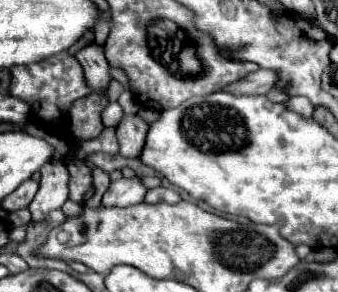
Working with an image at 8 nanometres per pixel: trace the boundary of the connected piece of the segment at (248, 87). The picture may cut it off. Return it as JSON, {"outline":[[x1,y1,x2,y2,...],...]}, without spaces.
{"outline":[[257,70,251,72,247,76,243,76,237,82,231,82,231,86,221,88,221,92,229,92,229,94,249,94,249,96,259,96,259,94,267,94,277,82,277,76,271,70]]}

